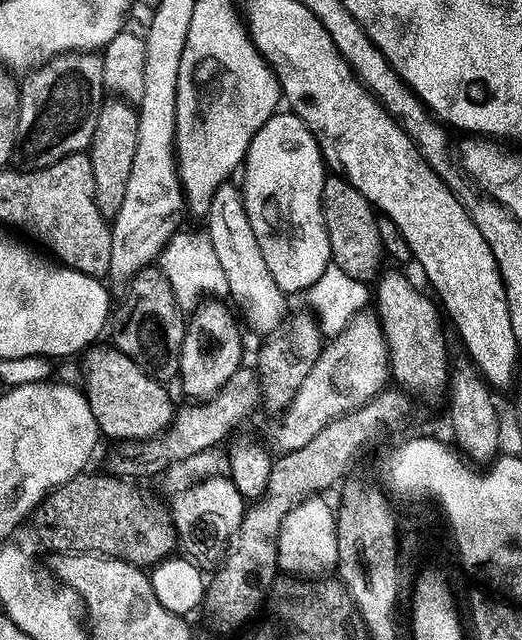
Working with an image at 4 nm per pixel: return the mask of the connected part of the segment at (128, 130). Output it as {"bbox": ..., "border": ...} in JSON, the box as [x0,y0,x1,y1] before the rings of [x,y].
{"bbox":[87,97,139,221],"border":[[[109,97],[101,104],[97,115],[97,124],[93,140],[87,152],[91,161],[91,173],[95,173],[95,205],[99,205],[99,213],[107,221],[112,221],[119,213],[119,205],[123,205],[123,197],[127,194],[127,180],[131,178],[131,165],[135,165],[135,153],[139,149],[138,108],[132,102],[120,97]]]}

